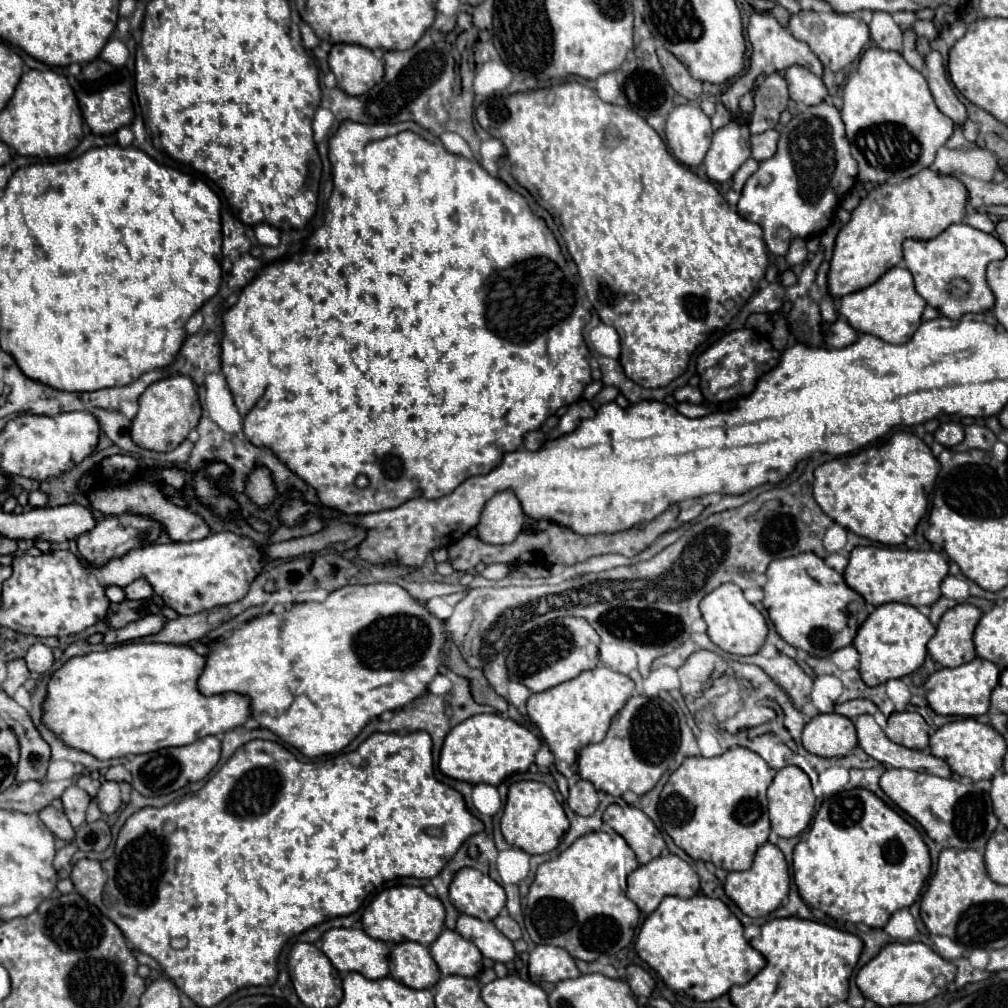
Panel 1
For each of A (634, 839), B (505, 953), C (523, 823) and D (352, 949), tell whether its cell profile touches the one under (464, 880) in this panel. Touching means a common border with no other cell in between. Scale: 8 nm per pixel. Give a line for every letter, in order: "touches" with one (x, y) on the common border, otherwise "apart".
A: apart
B: touches (475, 917)
C: apart
D: apart

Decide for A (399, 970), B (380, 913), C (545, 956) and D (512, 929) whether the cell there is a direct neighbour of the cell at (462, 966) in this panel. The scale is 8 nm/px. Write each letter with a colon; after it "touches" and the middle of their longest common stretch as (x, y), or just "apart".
A: touches (434, 960)
B: touches (437, 937)
C: apart
D: apart

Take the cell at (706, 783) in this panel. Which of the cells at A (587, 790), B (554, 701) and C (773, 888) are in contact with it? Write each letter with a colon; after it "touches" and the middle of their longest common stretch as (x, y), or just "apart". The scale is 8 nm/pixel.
A: apart
B: apart
C: touches (752, 861)

